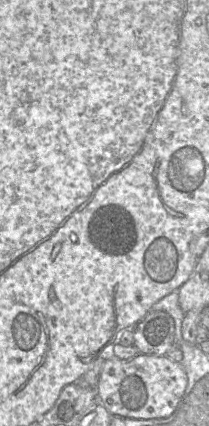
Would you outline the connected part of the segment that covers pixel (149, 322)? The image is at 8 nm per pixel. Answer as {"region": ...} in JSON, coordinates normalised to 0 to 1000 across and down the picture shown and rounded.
{"region":[[[718,728],[703,739],[641,768],[641,803],[660,829],[785,836],[833,808],[837,756],[789,730]]]}

